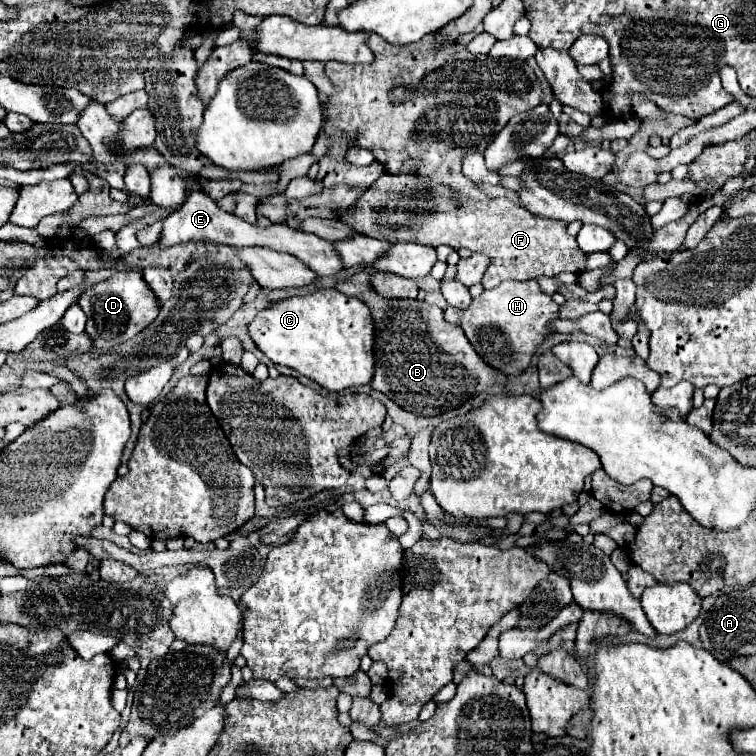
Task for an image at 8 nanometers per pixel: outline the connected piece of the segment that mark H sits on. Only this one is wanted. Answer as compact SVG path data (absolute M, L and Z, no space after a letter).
M535 280L525 282L501 282L491 290L483 290L481 296L473 298L465 310L447 308L445 320L463 328L467 340L475 352L493 368L507 376L519 376L535 354L535 350L547 338L547 324L559 318L559 306L551 296L543 294Z

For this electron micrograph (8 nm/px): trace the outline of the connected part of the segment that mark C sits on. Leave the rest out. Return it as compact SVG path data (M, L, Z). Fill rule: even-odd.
M335 288L273 302L249 322L255 346L275 364L297 370L333 392L369 384L373 378L373 320L369 308Z

